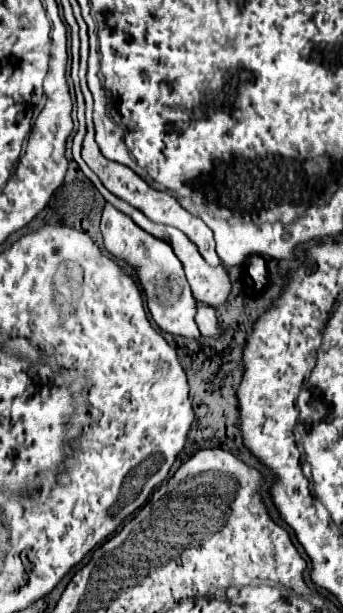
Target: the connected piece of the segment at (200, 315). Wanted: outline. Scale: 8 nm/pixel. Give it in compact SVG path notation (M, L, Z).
M196 302L196 308L198 308L198 312L196 312L196 324L198 324L200 334L202 336L216 336L216 334L220 334L214 308L206 308L204 304L198 304L198 302Z

